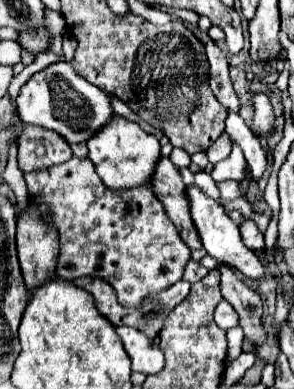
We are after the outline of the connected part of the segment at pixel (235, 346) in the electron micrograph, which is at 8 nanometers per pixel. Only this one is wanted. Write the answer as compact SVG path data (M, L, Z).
M240 326L229 329L227 332L228 355L227 364L231 364L243 352L245 336Z

